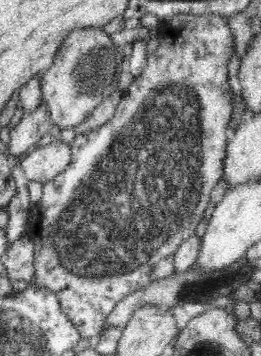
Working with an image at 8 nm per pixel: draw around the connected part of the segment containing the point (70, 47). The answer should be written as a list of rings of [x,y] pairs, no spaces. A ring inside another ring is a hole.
[[[87,27],[73,29],[62,42],[61,48],[55,53],[55,58],[51,64],[49,71],[43,72],[40,75],[40,89],[44,104],[47,106],[51,114],[52,124],[58,125],[60,130],[74,127],[86,120],[91,112],[104,101],[106,97],[114,93],[118,88],[121,73],[128,72],[127,66],[130,67],[130,61],[124,59],[124,46],[114,46],[118,48],[118,56],[122,56],[122,60],[118,60],[118,80],[114,80],[114,88],[110,88],[110,92],[106,92],[106,96],[84,96],[78,92],[78,86],[74,82],[74,66],[78,64],[78,58],[86,52],[90,52],[92,48],[104,48],[104,46],[112,46],[112,40],[109,35],[100,27]]]

